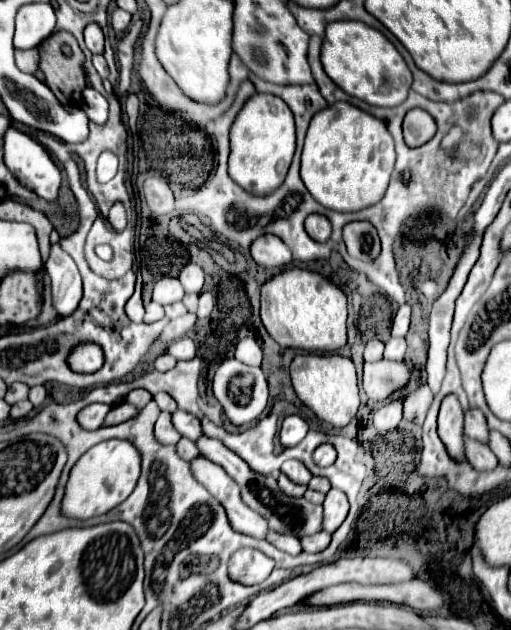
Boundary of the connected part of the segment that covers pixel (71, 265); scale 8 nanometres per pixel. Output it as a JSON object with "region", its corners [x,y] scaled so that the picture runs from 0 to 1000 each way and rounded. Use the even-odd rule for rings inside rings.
{"region":[[[117,386],[102,389],[98,408],[90,414],[90,430],[98,440],[102,487],[114,494],[117,503],[141,500],[160,475],[160,443],[145,411],[129,405]]]}

